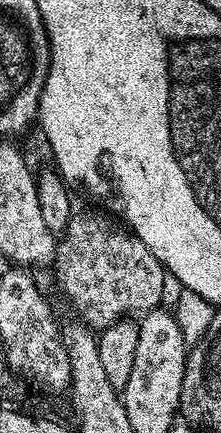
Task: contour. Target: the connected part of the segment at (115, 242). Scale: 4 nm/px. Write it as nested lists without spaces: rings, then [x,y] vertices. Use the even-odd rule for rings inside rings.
[[[76,211],[72,214],[66,236],[59,242],[54,262],[56,277],[85,322],[121,320],[123,309],[136,313],[132,315],[143,315],[161,308],[166,270],[142,239],[120,225],[100,213]]]

